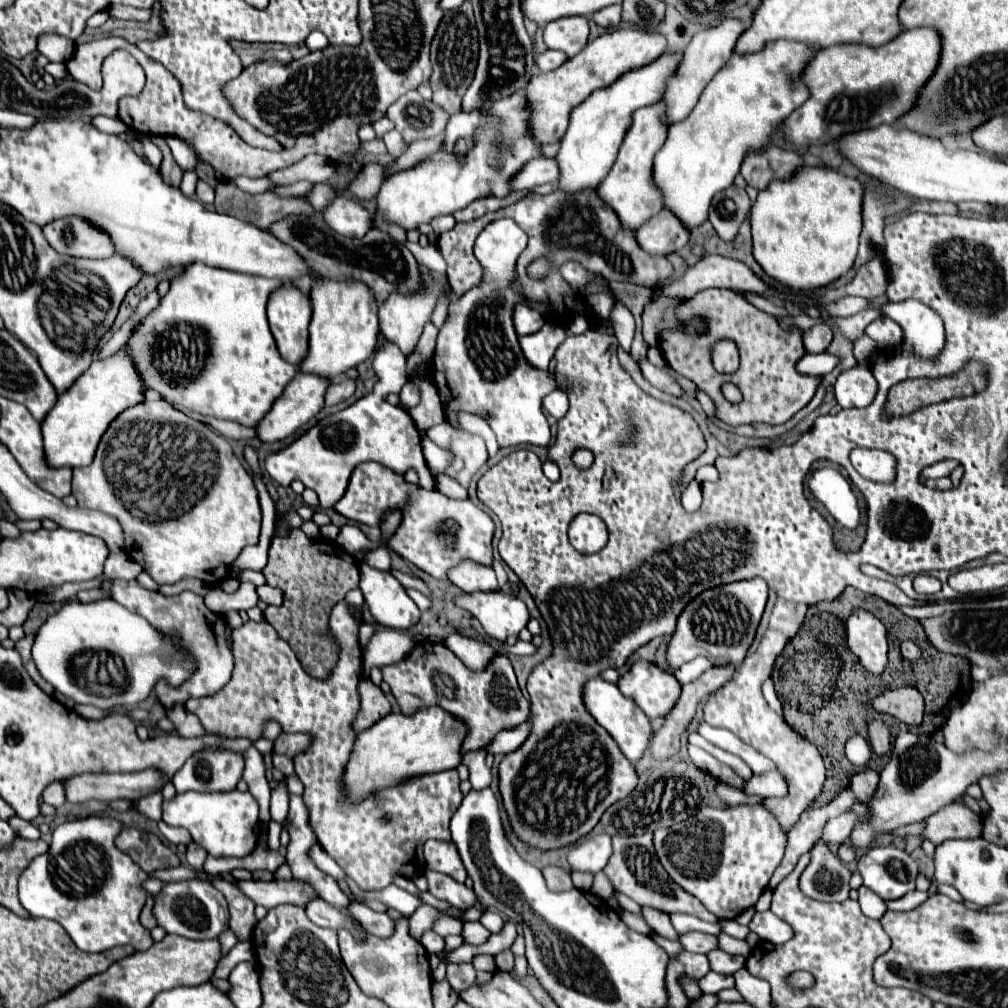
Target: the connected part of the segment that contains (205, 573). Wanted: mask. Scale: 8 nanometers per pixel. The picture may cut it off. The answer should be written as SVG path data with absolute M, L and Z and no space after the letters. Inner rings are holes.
M165 401L133 405L113 419L99 441L95 459L89 467L73 469L73 495L77 507L95 509L115 517L123 529L127 555L147 571L153 581L177 583L183 577L199 577L215 585L225 577L245 545L259 541L261 507L251 475L235 457L231 445L205 423L187 417ZM159 479L173 479L173 505L159 491Z

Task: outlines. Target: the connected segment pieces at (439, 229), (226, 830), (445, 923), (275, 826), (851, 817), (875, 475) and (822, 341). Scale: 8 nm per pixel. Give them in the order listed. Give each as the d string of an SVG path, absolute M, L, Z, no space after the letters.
M443 215L443 217L435 217L435 219L431 221L431 227L433 227L433 231L435 231L437 235L441 235L441 233L449 231L449 229L451 229L453 225L455 225L455 219L453 219L453 215Z
M241 791L179 793L173 801L163 801L163 821L167 825L185 827L193 841L213 857L247 857L257 847L257 801Z
M441 917L437 923L435 923L435 933L439 933L441 937L443 935L461 935L461 927L463 923L457 921L457 919L451 919L451 917Z
M269 821L267 825L267 835L269 835L269 849L279 849L279 833L281 833L281 825L277 821Z
M857 803L857 805L853 805L853 811L841 815L837 819L829 819L825 823L823 833L821 833L821 843L825 843L825 845L841 845L849 837L855 821L865 817L865 815L867 815L865 807L861 803Z
M853 449L849 459L851 465L857 469L857 473L861 473L865 479L889 483L895 477L897 459L881 449Z
M817 323L803 335L803 345L809 353L823 353L833 339L833 331L827 323Z

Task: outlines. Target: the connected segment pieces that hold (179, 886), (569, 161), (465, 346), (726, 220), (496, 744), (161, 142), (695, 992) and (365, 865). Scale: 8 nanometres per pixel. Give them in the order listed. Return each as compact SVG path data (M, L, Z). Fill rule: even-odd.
M197 879L167 883L155 899L153 913L167 933L177 933L189 939L217 939L229 927L229 907L223 893L211 883Z
M665 53L663 57L659 57L659 61L625 73L607 89L593 91L593 95L587 97L585 103L573 109L569 117L569 127L561 137L561 147L555 155L555 161L559 165L559 191L573 195L581 189L595 189L605 179L605 175L613 167L613 161L617 159L617 149L629 127L633 111L659 101L665 87L665 79L673 75L673 69L677 69L679 59L681 55Z
M513 219L491 221L475 241L475 257L485 269L485 279L477 289L467 291L449 307L449 315L437 337L433 355L435 383L443 401L445 419L457 429L455 413L471 411L483 417L497 435L499 447L539 445L547 447L551 429L541 411L541 399L559 389L553 373L533 369L521 355L511 313L515 303L523 303L511 289L517 255L527 245L527 233Z
M731 185L729 189L717 193L709 207L709 221L713 223L717 235L723 241L733 241L739 225L747 219L751 211L751 201L745 189Z
M531 719L509 729L509 731L501 731L487 747L487 751L491 751L493 755L507 755L511 751L515 751L517 747L521 747L521 743L527 739L531 731Z
M157 137L157 141L155 141L155 143L159 145L159 149L161 149L161 153L163 153L163 163L161 163L161 167L159 167L159 173L161 173L163 181L165 181L167 185L179 187L179 185L181 185L183 171L181 170L181 167L177 165L177 161L173 159L173 153L171 153L169 145L165 143L165 139L163 139L163 137Z
M681 977L681 987L687 995L689 1001L697 1001L697 997L701 997L701 987L699 987L699 981L689 981L689 977Z
M339 601L329 617L329 633L339 645L339 657L325 679L315 679L301 667L289 643L281 639L267 621L247 621L233 631L235 669L231 681L221 693L189 699L185 707L201 719L205 731L225 737L261 739L263 725L269 721L279 723L285 733L310 733L313 743L293 759L295 774L305 785L303 801L309 809L309 825L317 835L317 843L337 861L347 877L351 877L359 889L373 891L393 885L397 875L409 879L421 875L421 845L427 839L451 839L449 821L461 805L463 793L459 789L461 781L457 769L447 769L379 791L357 807L351 807L345 798L340 798L343 796L341 775L355 739L351 721L359 711L357 683L363 651L357 631L359 627L347 603ZM249 719L253 719L251 725ZM415 861L417 867L405 867Z

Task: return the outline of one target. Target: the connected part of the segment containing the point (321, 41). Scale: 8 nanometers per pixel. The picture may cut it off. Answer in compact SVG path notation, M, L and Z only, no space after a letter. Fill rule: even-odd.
M312 31L305 41L310 51L322 50L328 46L327 37L320 31Z

